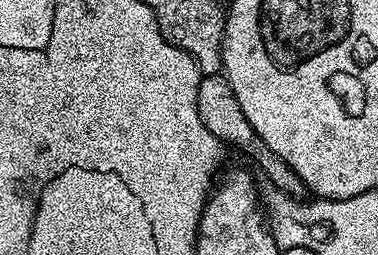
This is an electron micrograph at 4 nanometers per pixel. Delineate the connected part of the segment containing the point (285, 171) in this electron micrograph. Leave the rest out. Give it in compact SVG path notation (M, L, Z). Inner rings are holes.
M221 72L205 75L200 78L197 94L198 117L202 125L213 133L214 137L227 146L234 145L244 151L251 159L260 165L261 171L266 175L268 183L287 193L292 198L303 198L307 194L307 187L301 178L262 139L258 137L253 126L246 120L246 115L234 96L233 87L229 79Z

